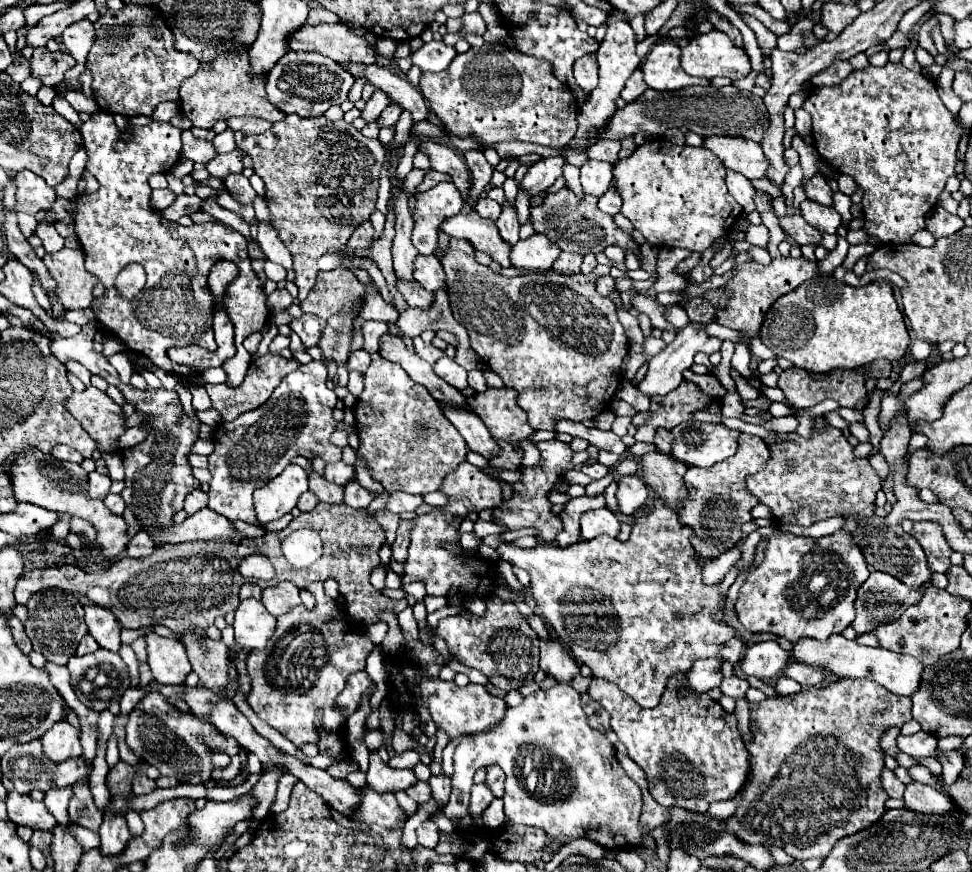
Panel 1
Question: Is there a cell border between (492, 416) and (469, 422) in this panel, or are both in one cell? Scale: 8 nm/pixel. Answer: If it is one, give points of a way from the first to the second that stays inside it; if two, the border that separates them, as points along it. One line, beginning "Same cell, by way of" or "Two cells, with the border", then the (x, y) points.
Two cells, with the border (474, 412), (483, 420), (493, 439), (501, 446), (501, 454), (489, 460)

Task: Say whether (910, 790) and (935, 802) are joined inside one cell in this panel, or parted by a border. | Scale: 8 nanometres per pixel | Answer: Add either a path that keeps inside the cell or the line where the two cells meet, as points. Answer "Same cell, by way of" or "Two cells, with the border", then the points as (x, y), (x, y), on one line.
Same cell, by way of (923, 798)

